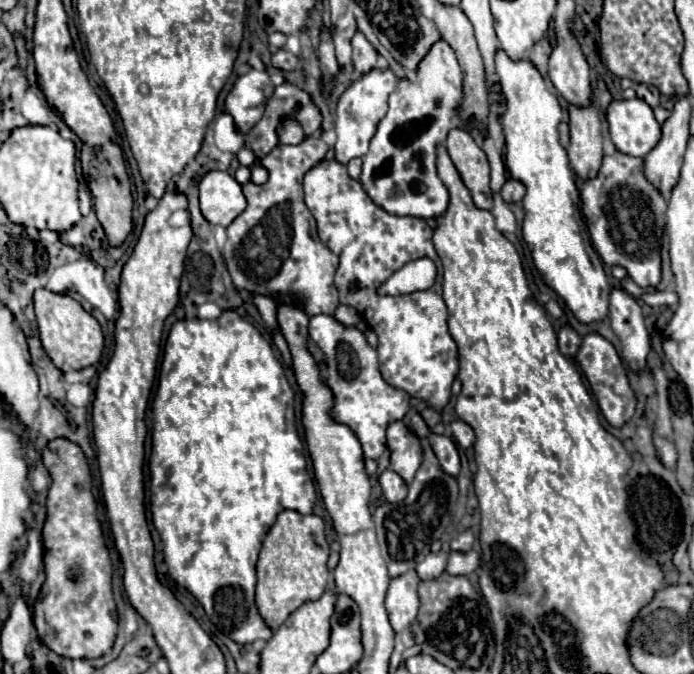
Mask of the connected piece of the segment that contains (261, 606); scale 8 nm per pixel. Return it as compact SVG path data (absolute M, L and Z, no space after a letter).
M281 511L269 529L259 561L257 561L257 609L265 623L275 631L295 609L299 609L309 599L319 599L327 587L329 571L327 571L327 559L329 559L329 545L325 541L325 525L319 515L299 515L297 511Z

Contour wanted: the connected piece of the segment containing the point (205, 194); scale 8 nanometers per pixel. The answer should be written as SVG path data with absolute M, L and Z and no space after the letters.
M209 171L199 183L201 213L211 225L227 227L247 207L241 185L227 171Z

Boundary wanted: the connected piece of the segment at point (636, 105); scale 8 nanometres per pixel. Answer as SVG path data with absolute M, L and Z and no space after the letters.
M643 99L611 101L607 107L607 123L615 147L631 157L645 157L661 137L653 109Z

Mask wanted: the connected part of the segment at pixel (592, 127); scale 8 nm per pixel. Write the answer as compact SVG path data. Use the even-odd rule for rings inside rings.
M569 105L569 127L571 127L571 145L567 147L569 163L579 181L597 177L601 167L603 149L603 121L597 105L591 107L573 107Z

